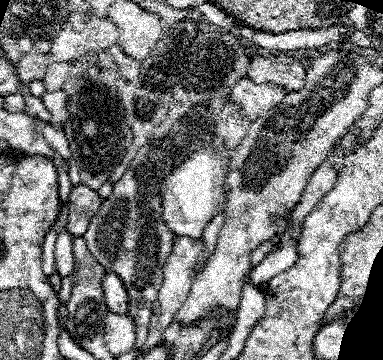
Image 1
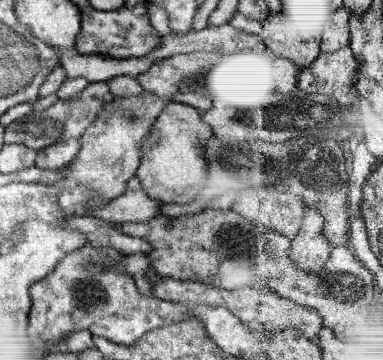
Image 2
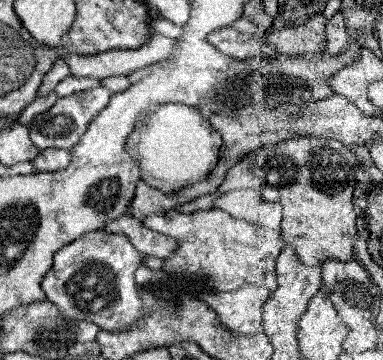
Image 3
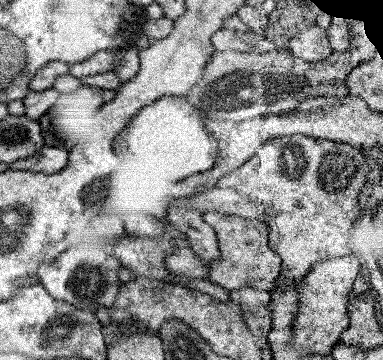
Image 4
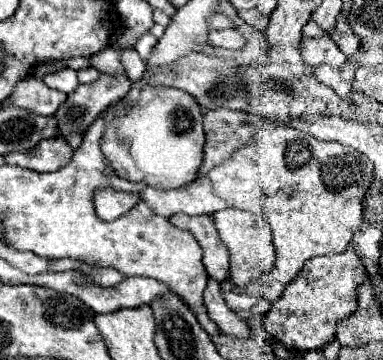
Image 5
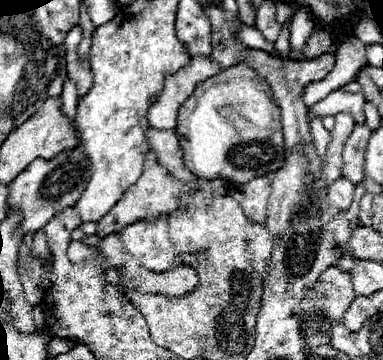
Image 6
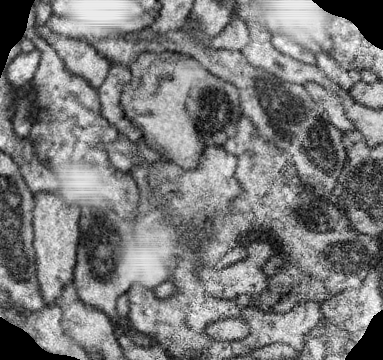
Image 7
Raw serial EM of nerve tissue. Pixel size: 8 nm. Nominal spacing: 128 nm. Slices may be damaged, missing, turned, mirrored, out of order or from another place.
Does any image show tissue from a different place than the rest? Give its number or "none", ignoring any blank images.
none

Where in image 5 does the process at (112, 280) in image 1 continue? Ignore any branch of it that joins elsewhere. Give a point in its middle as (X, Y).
(50, 155)

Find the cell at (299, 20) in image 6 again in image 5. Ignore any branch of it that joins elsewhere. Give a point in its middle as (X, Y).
(109, 62)

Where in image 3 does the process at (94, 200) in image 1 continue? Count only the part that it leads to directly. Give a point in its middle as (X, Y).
(118, 84)

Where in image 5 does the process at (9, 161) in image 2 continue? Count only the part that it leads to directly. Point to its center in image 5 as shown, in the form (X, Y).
(15, 130)

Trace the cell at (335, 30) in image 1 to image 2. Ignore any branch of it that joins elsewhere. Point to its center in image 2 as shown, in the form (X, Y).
(357, 229)

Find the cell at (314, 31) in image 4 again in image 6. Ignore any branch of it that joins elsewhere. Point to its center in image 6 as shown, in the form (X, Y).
(331, 296)

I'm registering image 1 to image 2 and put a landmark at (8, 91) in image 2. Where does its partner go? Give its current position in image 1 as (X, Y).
(46, 323)

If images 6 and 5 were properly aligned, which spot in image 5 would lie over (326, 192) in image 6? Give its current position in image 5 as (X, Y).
(229, 50)

